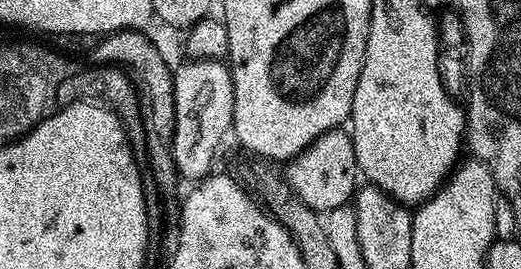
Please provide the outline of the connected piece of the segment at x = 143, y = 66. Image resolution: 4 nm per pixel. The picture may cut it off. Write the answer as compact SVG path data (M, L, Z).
M116 30L101 39L98 50L107 54L109 61L124 70L138 93L138 107L144 124L144 144L148 144L148 168L154 194L152 200L157 203L157 215L164 224L177 223L180 218L180 193L178 182L180 175L174 159L174 75L172 66L162 59L160 51L154 47L152 39L142 30Z

